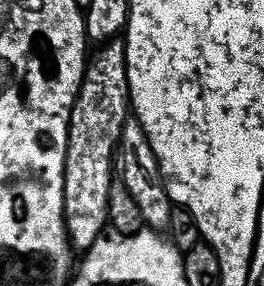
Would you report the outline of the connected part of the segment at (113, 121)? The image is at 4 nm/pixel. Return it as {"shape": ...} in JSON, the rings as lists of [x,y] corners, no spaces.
{"shape":[[[107,45],[98,58],[91,57],[85,78],[70,109],[70,127],[66,137],[66,171],[64,172],[64,208],[66,237],[69,245],[85,252],[103,233],[107,225],[108,188],[112,181],[110,157],[115,157],[122,125],[128,117],[130,85],[126,79],[126,59],[121,45]]]}

